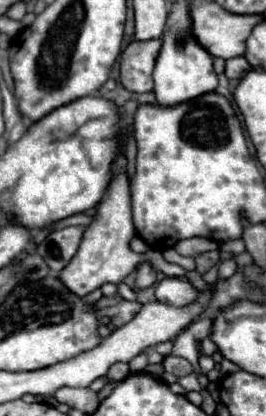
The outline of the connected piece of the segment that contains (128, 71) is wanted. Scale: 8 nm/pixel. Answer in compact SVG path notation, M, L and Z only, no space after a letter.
M131 41L129 47L121 53L119 79L127 91L147 93L153 91L153 67L159 53L161 41Z

